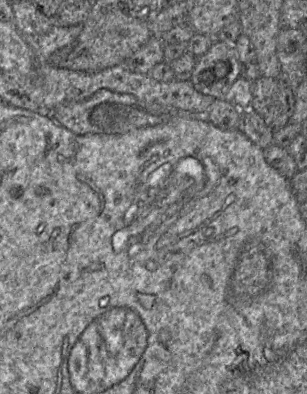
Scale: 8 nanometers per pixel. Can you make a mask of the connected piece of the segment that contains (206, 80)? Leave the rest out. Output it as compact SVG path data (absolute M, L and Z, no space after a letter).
M214 40L211 47L197 57L190 81L195 89L215 99L224 99L232 84L240 77L242 63L234 44Z

